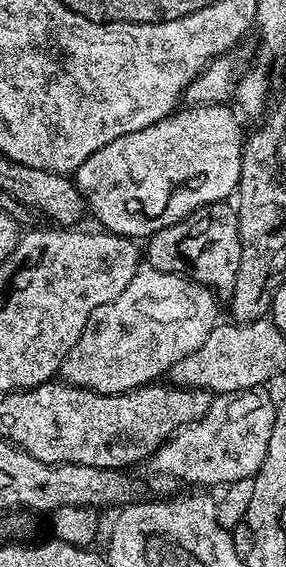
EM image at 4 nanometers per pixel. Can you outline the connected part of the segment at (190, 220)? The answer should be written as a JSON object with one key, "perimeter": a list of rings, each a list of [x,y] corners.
{"perimeter":[[[228,201],[207,204],[191,212],[183,220],[155,232],[147,239],[143,254],[148,265],[154,270],[168,274],[183,274],[186,278],[192,278],[194,282],[198,282],[200,286],[212,288],[218,295],[232,295],[235,288],[235,276],[239,272],[241,263],[241,237],[239,236],[237,211]]]}

